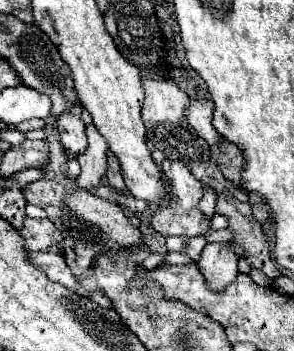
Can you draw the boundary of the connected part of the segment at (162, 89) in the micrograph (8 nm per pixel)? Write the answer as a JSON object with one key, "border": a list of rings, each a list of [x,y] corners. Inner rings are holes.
{"border":[[[154,78],[144,80],[144,90],[146,90],[146,98],[144,98],[144,104],[142,104],[142,120],[144,120],[144,126],[146,126],[148,140],[154,144],[154,148],[164,152],[164,156],[168,160],[178,160],[178,162],[188,164],[188,170],[202,182],[204,190],[215,188],[220,193],[228,191],[238,200],[246,202],[248,196],[242,194],[240,190],[236,190],[236,186],[226,180],[222,172],[218,170],[218,166],[210,162],[210,148],[204,144],[204,140],[198,138],[198,134],[192,128],[186,126],[184,112],[190,104],[188,94],[182,92],[174,82],[154,80]]]}

